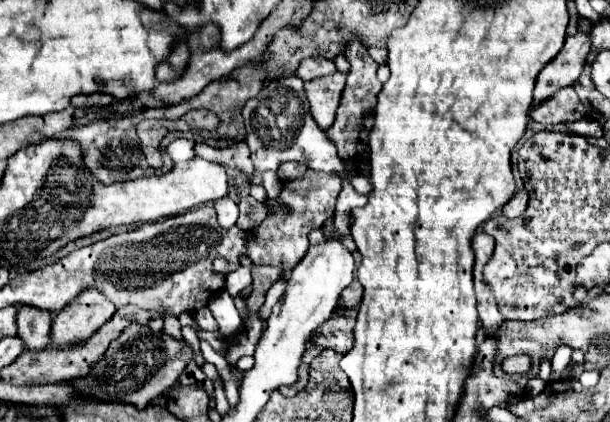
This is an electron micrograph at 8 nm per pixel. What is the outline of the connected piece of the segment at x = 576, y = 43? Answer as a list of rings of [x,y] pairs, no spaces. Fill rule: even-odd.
[[[579,18],[577,34],[569,36],[563,50],[539,72],[535,84],[535,104],[551,98],[555,90],[569,86],[579,78],[585,68],[587,54],[591,50],[591,28],[593,22],[589,18]]]

